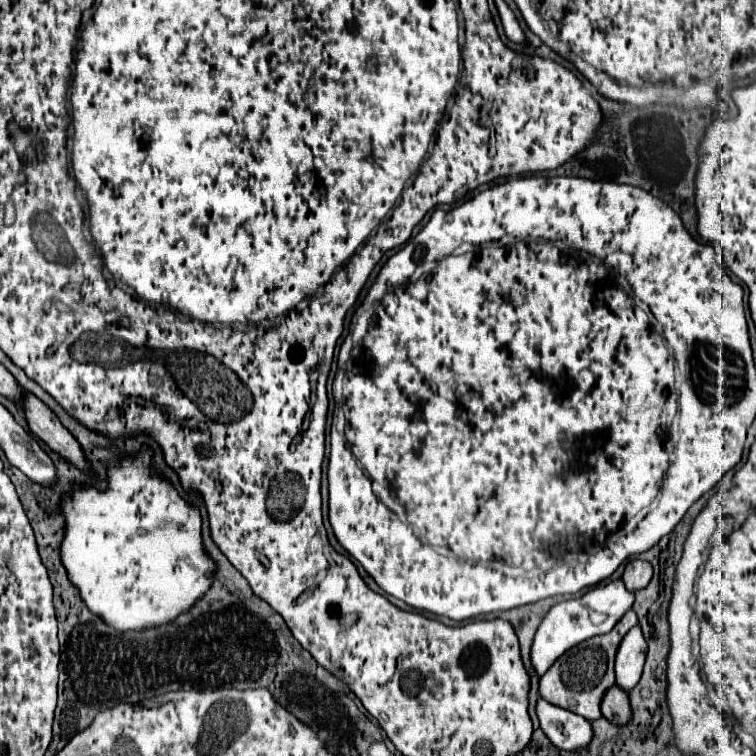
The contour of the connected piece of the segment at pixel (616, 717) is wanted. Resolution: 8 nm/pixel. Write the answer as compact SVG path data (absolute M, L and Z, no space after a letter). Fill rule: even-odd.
M612 686L608 692L606 692L606 698L602 700L602 714L606 720L610 720L612 724L616 726L626 726L632 718L632 710L630 710L630 700L628 700L628 694L618 688L618 686Z

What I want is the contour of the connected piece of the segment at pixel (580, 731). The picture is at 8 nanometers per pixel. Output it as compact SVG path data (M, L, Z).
M542 698L538 700L536 712L542 730L556 748L566 752L578 752L590 746L594 732L592 732L592 724L586 718L568 712L564 708L556 708L554 704L548 704Z

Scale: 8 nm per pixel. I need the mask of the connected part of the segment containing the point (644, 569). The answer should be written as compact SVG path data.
M638 558L630 560L626 564L624 574L622 574L622 580L624 580L626 588L632 590L632 592L636 592L640 588L646 588L650 578L652 578L652 564L646 562L646 560L638 560Z

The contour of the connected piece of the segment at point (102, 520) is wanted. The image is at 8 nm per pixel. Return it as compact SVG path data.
M142 448L142 452L136 458L122 460L118 466L108 468L108 488L106 490L96 490L96 488L90 488L90 486L76 488L72 498L64 496L64 500L62 500L62 512L64 512L64 518L66 518L66 536L64 536L62 552L60 552L62 554L62 564L66 566L72 584L80 590L80 596L86 602L86 606L90 606L90 610L102 614L102 618L106 618L106 622L112 624L120 632L140 630L144 626L158 626L158 624L166 624L166 622L174 620L178 614L188 610L190 604L194 604L198 598L202 598L202 594L206 594L206 590L210 586L210 574L214 572L214 562L210 562L210 558L206 558L206 552L202 550L200 512L194 506L188 506L178 496L174 486L168 484L168 480L162 480L158 476L150 476L150 458L152 458L152 450Z

